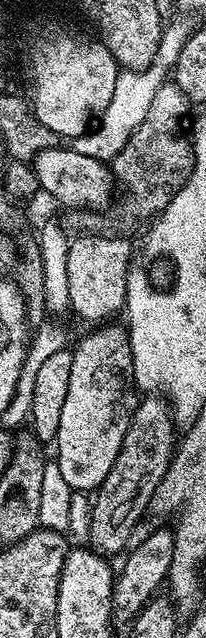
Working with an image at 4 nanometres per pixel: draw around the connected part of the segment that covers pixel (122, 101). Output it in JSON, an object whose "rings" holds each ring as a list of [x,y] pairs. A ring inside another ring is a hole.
{"rings":[[[168,24],[159,40],[157,53],[153,55],[153,63],[144,69],[123,69],[120,72],[117,87],[113,87],[113,99],[109,99],[109,107],[105,107],[103,116],[94,128],[74,138],[73,147],[77,155],[89,155],[89,159],[109,163],[121,151],[121,147],[129,143],[132,135],[148,120],[150,103],[163,86],[165,78],[174,70],[177,55],[181,55],[181,47],[187,42],[188,32],[188,26]]]}

